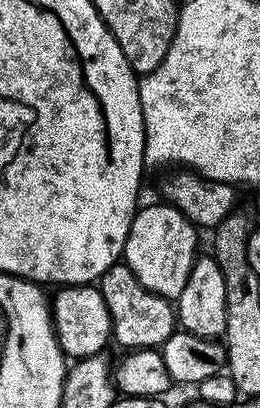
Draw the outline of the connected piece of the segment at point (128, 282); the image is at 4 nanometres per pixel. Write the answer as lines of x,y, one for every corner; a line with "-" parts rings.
115,264
103,272
99,280
99,289
103,300
107,304
107,312
111,312
111,324
113,325
114,343
121,346
129,346
130,351
151,350
160,348
178,329
179,323
172,301
139,284
135,272
124,264

